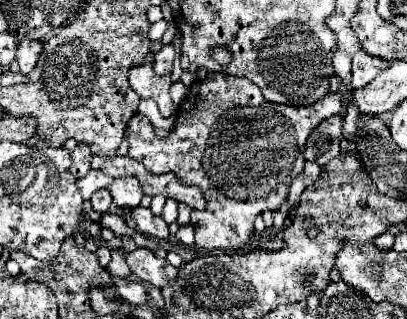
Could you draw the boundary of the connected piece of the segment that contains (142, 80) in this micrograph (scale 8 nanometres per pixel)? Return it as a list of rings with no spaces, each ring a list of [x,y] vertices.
[[[149,59],[145,61],[145,65],[135,67],[129,71],[129,83],[135,89],[135,93],[141,99],[153,99],[159,105],[159,111],[163,117],[171,117],[171,95],[169,95],[169,87],[171,87],[171,79],[169,77],[159,77]]]

